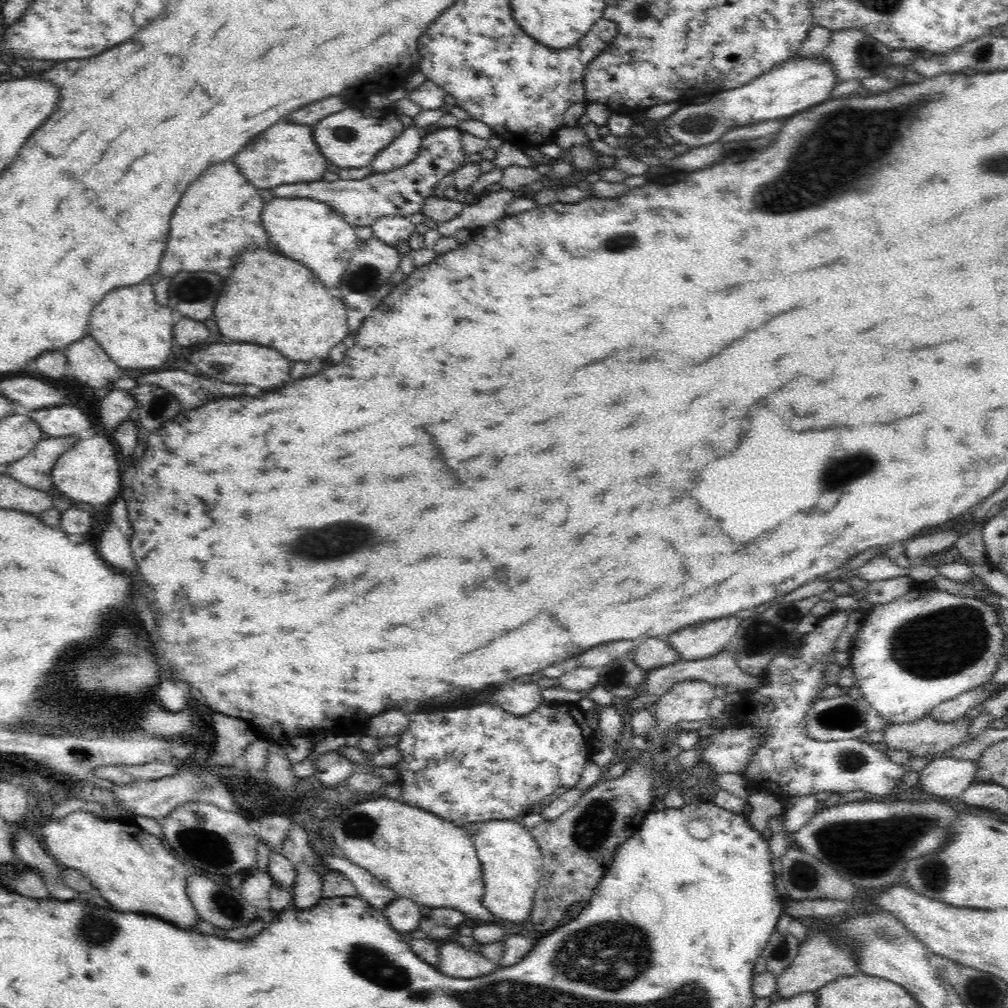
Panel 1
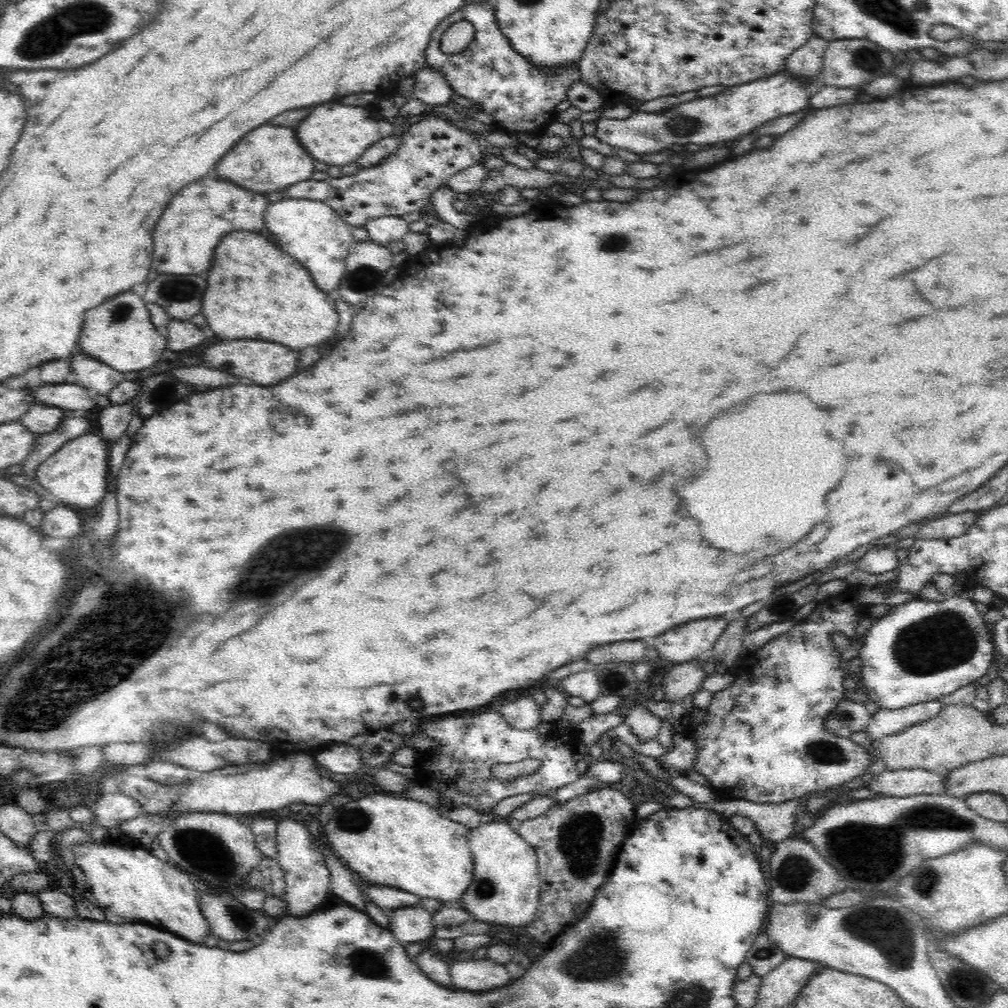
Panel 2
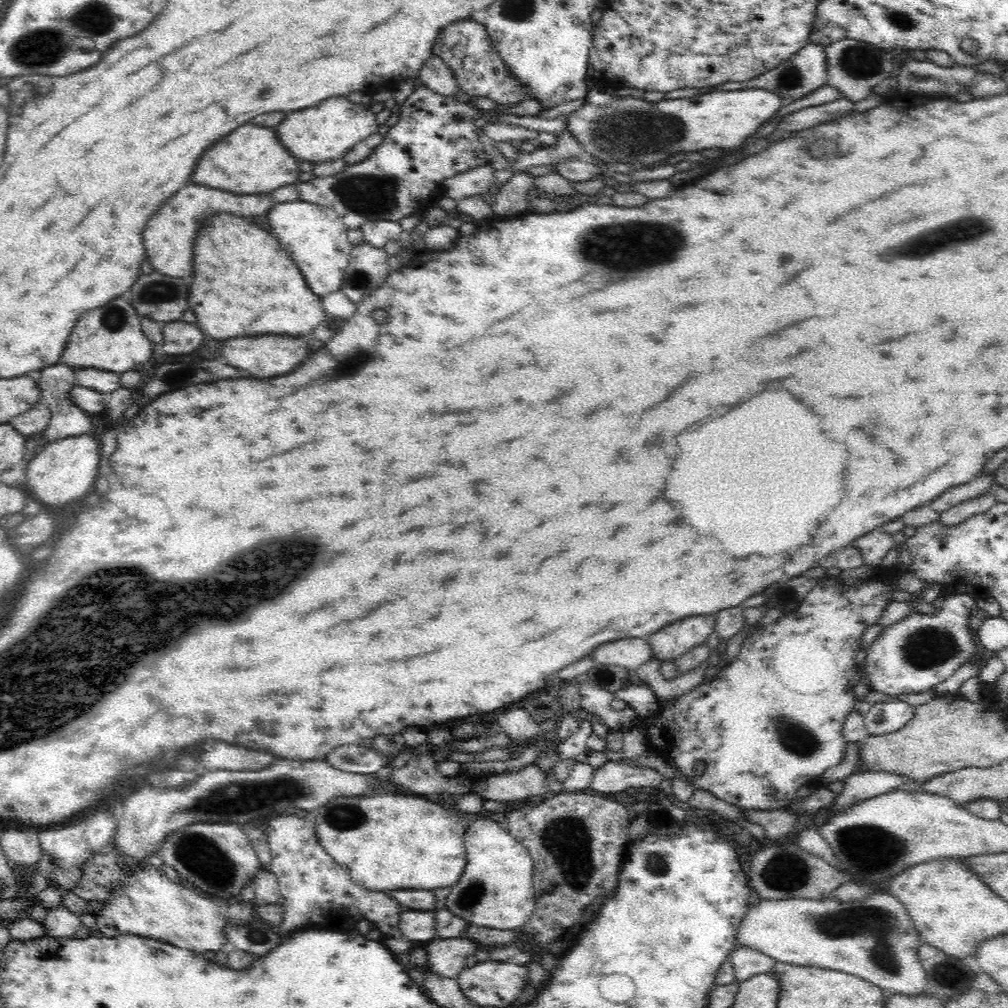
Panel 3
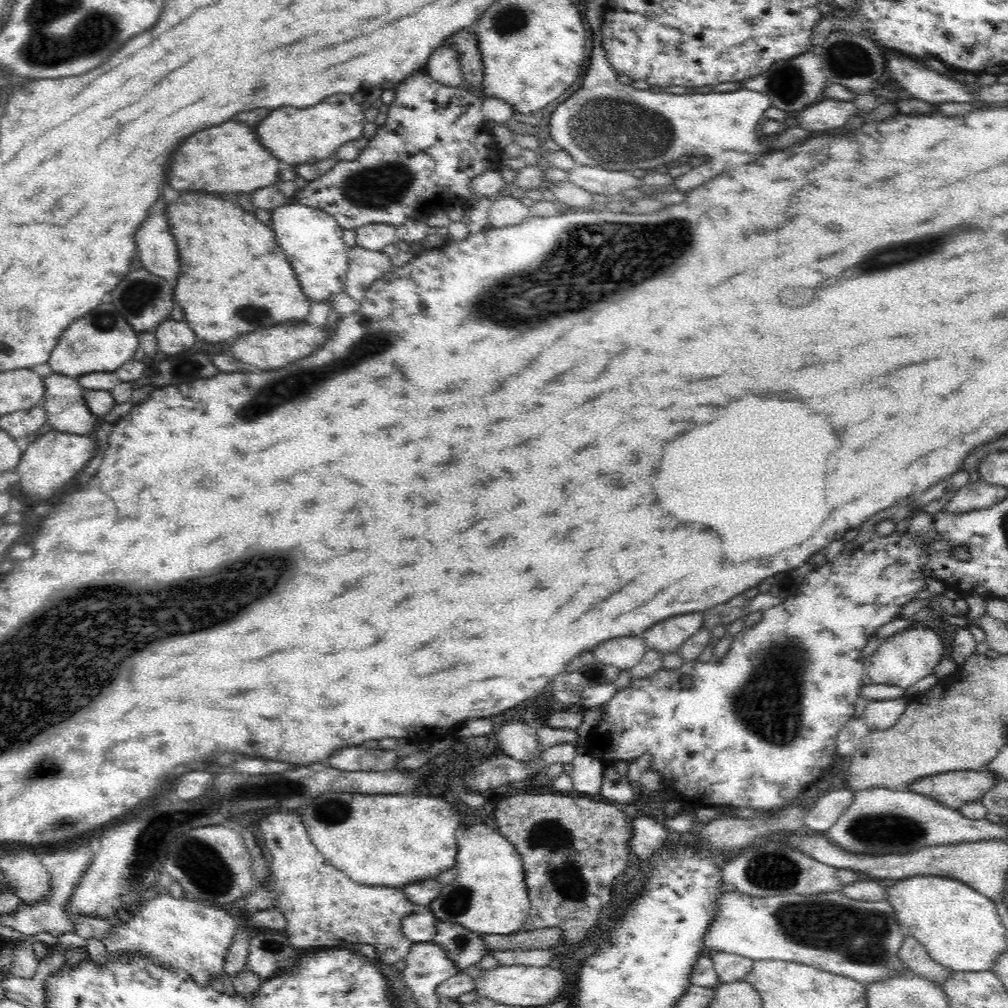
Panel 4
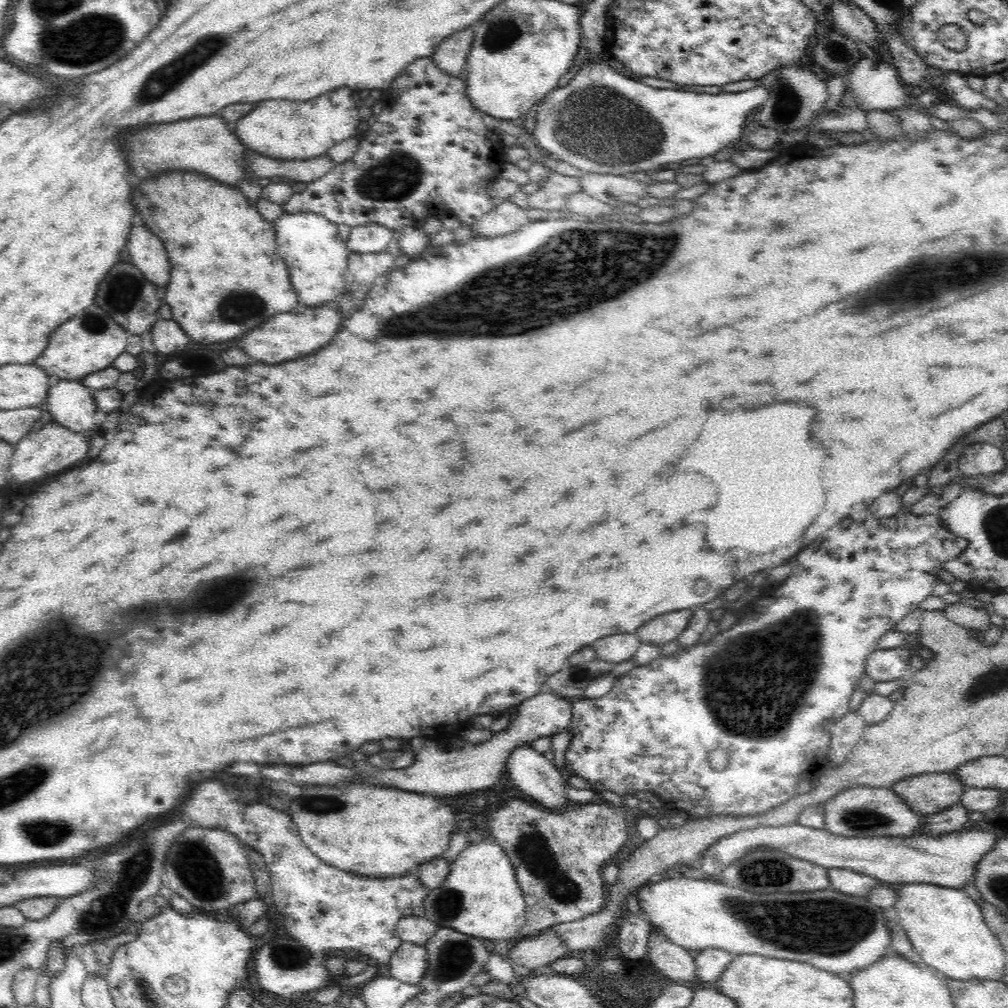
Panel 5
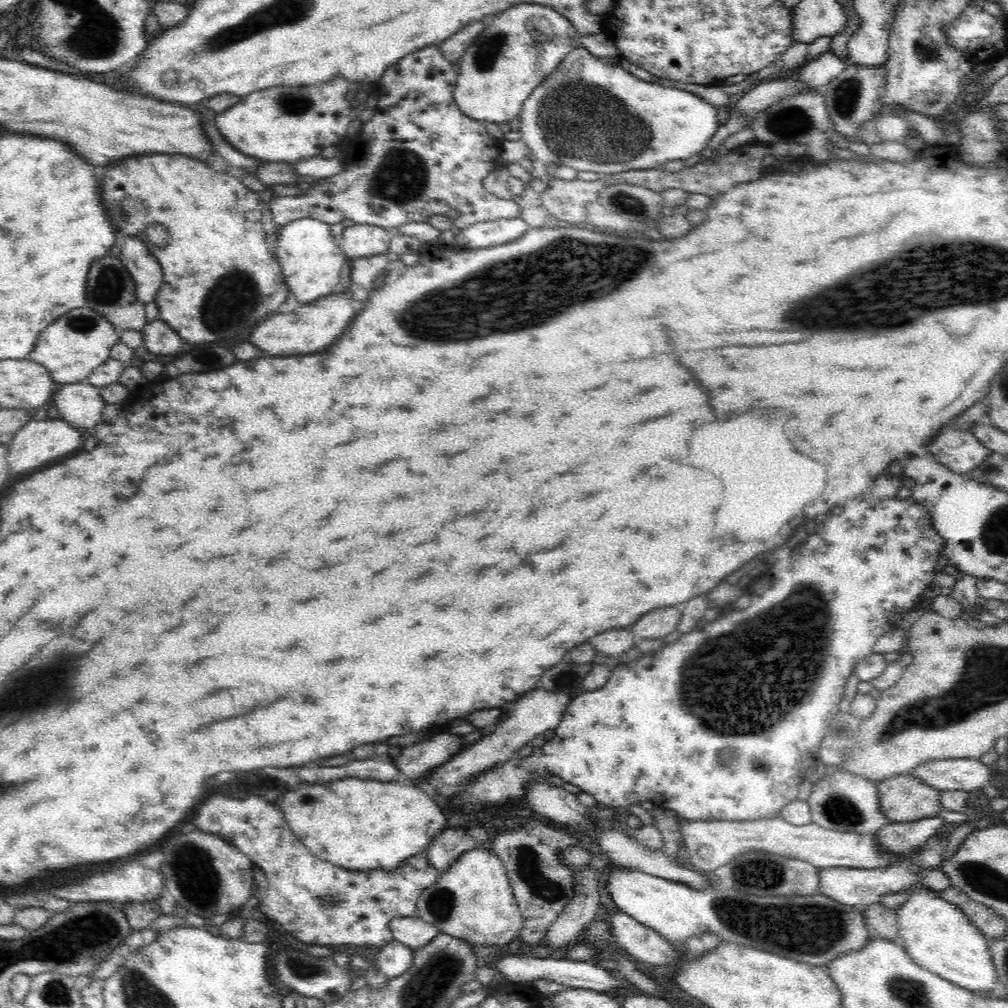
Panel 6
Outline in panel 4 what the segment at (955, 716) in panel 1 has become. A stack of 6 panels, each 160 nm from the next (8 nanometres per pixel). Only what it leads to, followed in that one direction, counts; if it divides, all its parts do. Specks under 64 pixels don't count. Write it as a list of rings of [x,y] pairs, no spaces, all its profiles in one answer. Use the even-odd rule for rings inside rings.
[[[901,697],[891,700],[872,701],[864,711],[867,726],[872,731],[882,731],[895,726],[901,720],[911,698]]]

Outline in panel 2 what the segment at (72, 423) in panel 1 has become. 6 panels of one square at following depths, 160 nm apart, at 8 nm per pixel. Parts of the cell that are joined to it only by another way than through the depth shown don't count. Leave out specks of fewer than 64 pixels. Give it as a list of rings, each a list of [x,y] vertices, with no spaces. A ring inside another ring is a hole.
[[[34,402],[30,405],[28,412],[23,414],[19,420],[36,435],[48,434],[54,432],[64,420],[64,409]]]

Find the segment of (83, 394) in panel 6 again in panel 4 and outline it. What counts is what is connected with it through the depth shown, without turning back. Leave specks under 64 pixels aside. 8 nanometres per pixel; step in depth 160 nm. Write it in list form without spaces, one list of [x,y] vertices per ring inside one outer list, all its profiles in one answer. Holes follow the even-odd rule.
[[[54,374],[43,377],[45,395],[40,405],[44,407],[47,414],[47,423],[52,429],[60,432],[71,432],[72,434],[92,434],[96,429],[99,418],[88,408],[84,400],[83,386],[74,377]]]

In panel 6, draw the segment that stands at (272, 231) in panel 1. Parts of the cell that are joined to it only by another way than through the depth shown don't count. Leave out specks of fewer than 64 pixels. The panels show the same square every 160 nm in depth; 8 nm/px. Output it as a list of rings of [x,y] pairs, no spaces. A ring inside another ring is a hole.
[[[304,218],[277,229],[276,256],[282,275],[290,292],[302,305],[336,292],[340,285],[342,266],[348,257],[340,250],[339,239],[332,236],[330,227],[330,224],[322,220]]]

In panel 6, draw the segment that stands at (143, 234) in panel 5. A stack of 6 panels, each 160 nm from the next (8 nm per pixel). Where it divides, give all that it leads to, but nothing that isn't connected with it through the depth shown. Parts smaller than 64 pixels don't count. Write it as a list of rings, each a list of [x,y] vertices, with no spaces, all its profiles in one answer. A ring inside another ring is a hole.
[[[126,236],[119,259],[134,279],[134,293],[140,304],[154,301],[162,286],[163,271],[149,249],[149,243],[144,243],[138,236]]]

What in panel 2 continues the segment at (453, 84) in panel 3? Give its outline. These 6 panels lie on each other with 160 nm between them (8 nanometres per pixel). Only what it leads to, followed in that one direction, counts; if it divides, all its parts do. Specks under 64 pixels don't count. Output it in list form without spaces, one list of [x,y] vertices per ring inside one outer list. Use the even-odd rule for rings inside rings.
[[[425,66],[420,72],[416,72],[414,77],[413,98],[418,98],[424,104],[452,105],[452,95],[455,92],[441,72]]]

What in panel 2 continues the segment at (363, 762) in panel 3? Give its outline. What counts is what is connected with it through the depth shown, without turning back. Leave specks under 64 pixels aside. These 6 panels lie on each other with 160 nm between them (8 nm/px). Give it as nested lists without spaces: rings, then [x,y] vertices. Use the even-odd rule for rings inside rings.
[[[348,743],[326,744],[316,751],[315,760],[318,765],[336,772],[336,774],[352,774],[363,766],[359,747]]]

